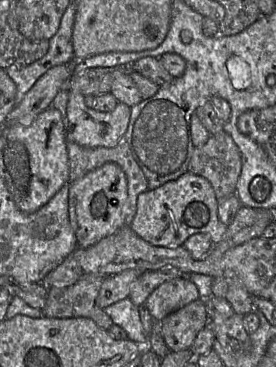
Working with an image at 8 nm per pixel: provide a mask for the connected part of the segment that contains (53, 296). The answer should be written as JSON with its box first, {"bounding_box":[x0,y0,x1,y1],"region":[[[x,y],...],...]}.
{"bounding_box":[42,276,113,331],"region":[[[86,276],[68,287],[48,288],[42,315],[48,318],[86,317],[108,331],[113,321],[97,304],[102,282],[103,278]]]}

